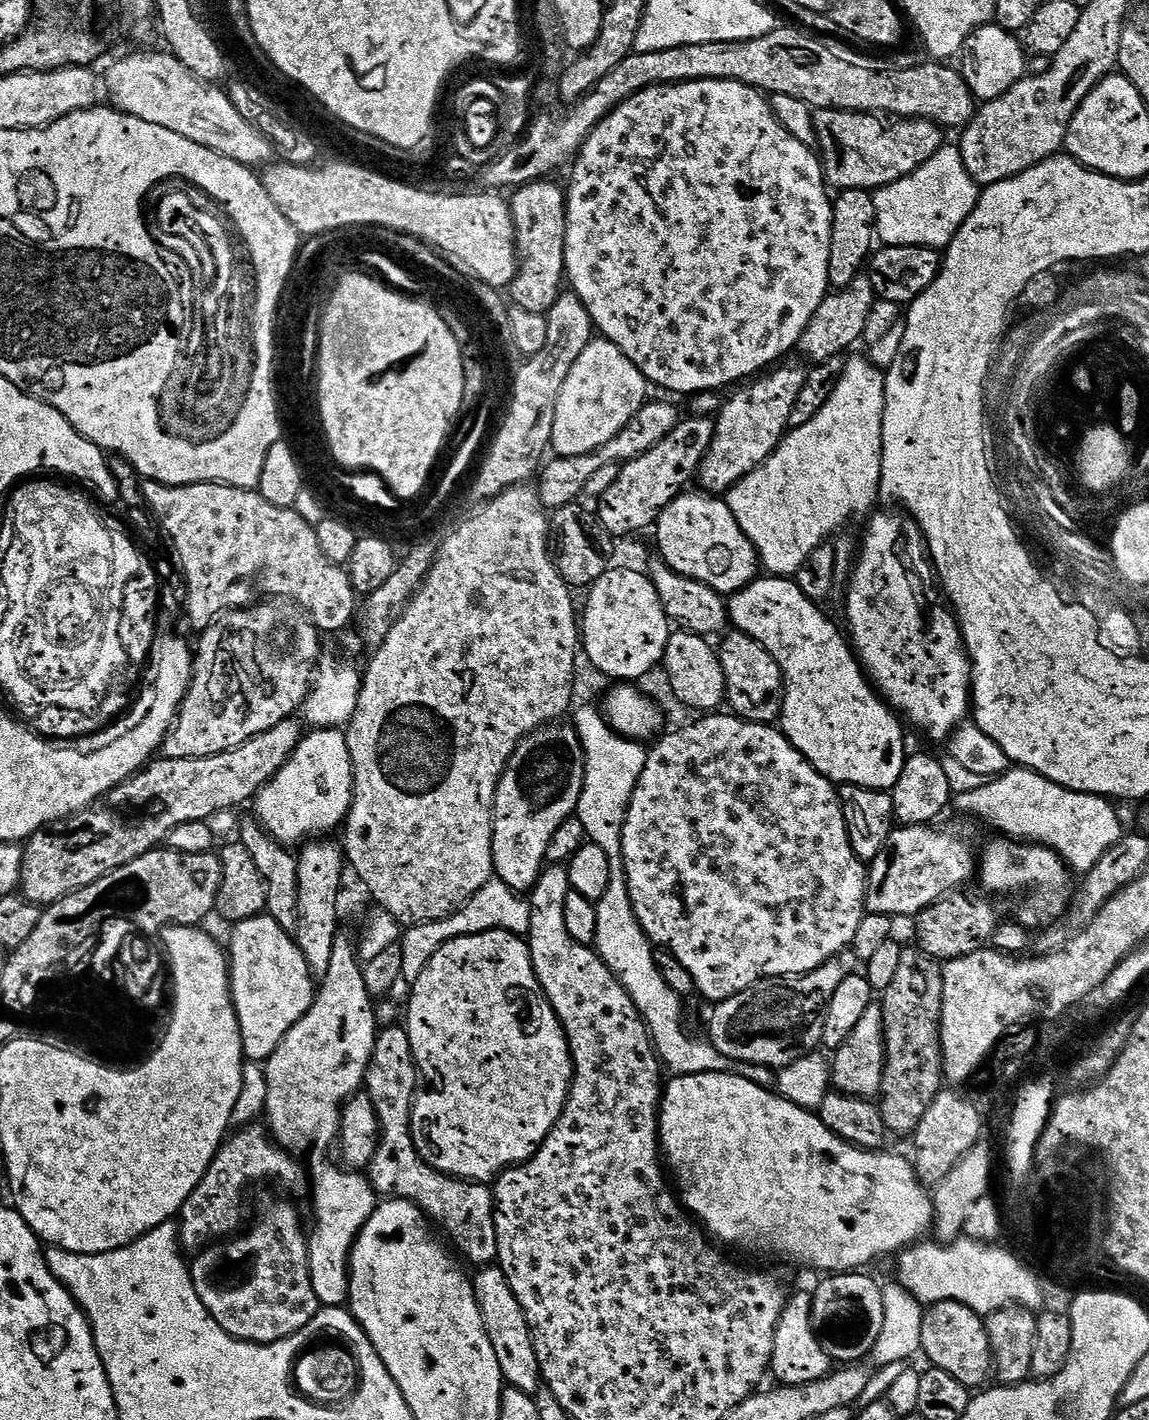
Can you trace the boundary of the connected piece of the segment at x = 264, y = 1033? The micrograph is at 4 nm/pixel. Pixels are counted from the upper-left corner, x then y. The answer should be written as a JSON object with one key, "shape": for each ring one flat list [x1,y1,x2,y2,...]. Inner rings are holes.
{"shape":[[240,926,235,929,232,952,230,950,231,1003,235,1005,237,1022,240,1024,243,1055,249,1061,264,1062,284,1041,284,1035,312,1009,318,988,306,958,300,953,299,943,289,933,288,937,280,928,252,927,256,926]]}

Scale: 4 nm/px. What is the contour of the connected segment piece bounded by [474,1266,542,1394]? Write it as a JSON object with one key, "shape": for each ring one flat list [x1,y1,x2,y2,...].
{"shape":[[484,1266,474,1276,476,1304,480,1308,480,1317,484,1323,486,1334,490,1338,490,1346,494,1346,494,1358,498,1358,501,1377,511,1387,529,1394,541,1387,542,1377,538,1358,532,1341,532,1331,524,1317,524,1308,514,1298,514,1290,510,1290,504,1271,499,1266]]}

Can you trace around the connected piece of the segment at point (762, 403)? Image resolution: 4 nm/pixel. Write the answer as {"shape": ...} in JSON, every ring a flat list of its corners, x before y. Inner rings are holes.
{"shape":[[779,368,772,370,777,372,769,371,765,380,757,379,752,382,757,384,744,386,749,388,742,389,729,404,727,401,715,417,716,436,700,463,698,473,699,487,705,493,724,494,735,488,745,476,755,472,785,439,790,428,790,410,794,410,794,402,798,402,805,373,796,368]]}

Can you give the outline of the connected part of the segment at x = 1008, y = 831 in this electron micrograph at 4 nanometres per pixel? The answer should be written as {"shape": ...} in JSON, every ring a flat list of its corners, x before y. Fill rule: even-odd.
{"shape":[[1022,767,981,784,984,784,981,788,972,788,969,792,957,791,954,808,989,820,994,827,1004,831,1001,833,1005,837,1051,848,1073,873,1089,872,1122,838,1120,820,1105,797,1074,792]]}

